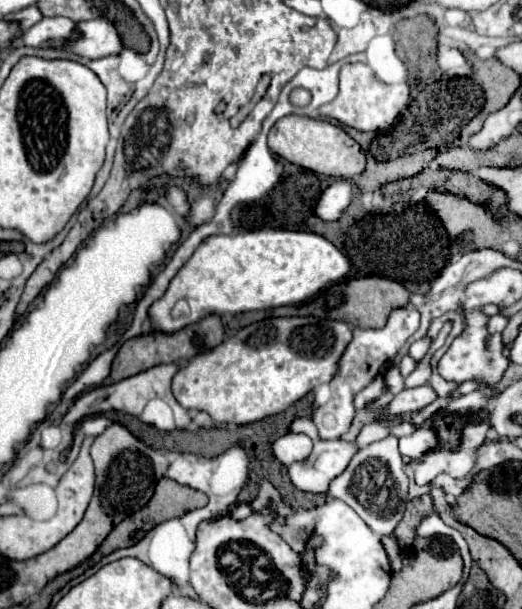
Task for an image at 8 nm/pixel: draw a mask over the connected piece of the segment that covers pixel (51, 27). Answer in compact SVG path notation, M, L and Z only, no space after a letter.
M51 17L19 33L17 41L27 47L41 47L45 41L63 41L65 37L73 37L73 21L67 17Z

